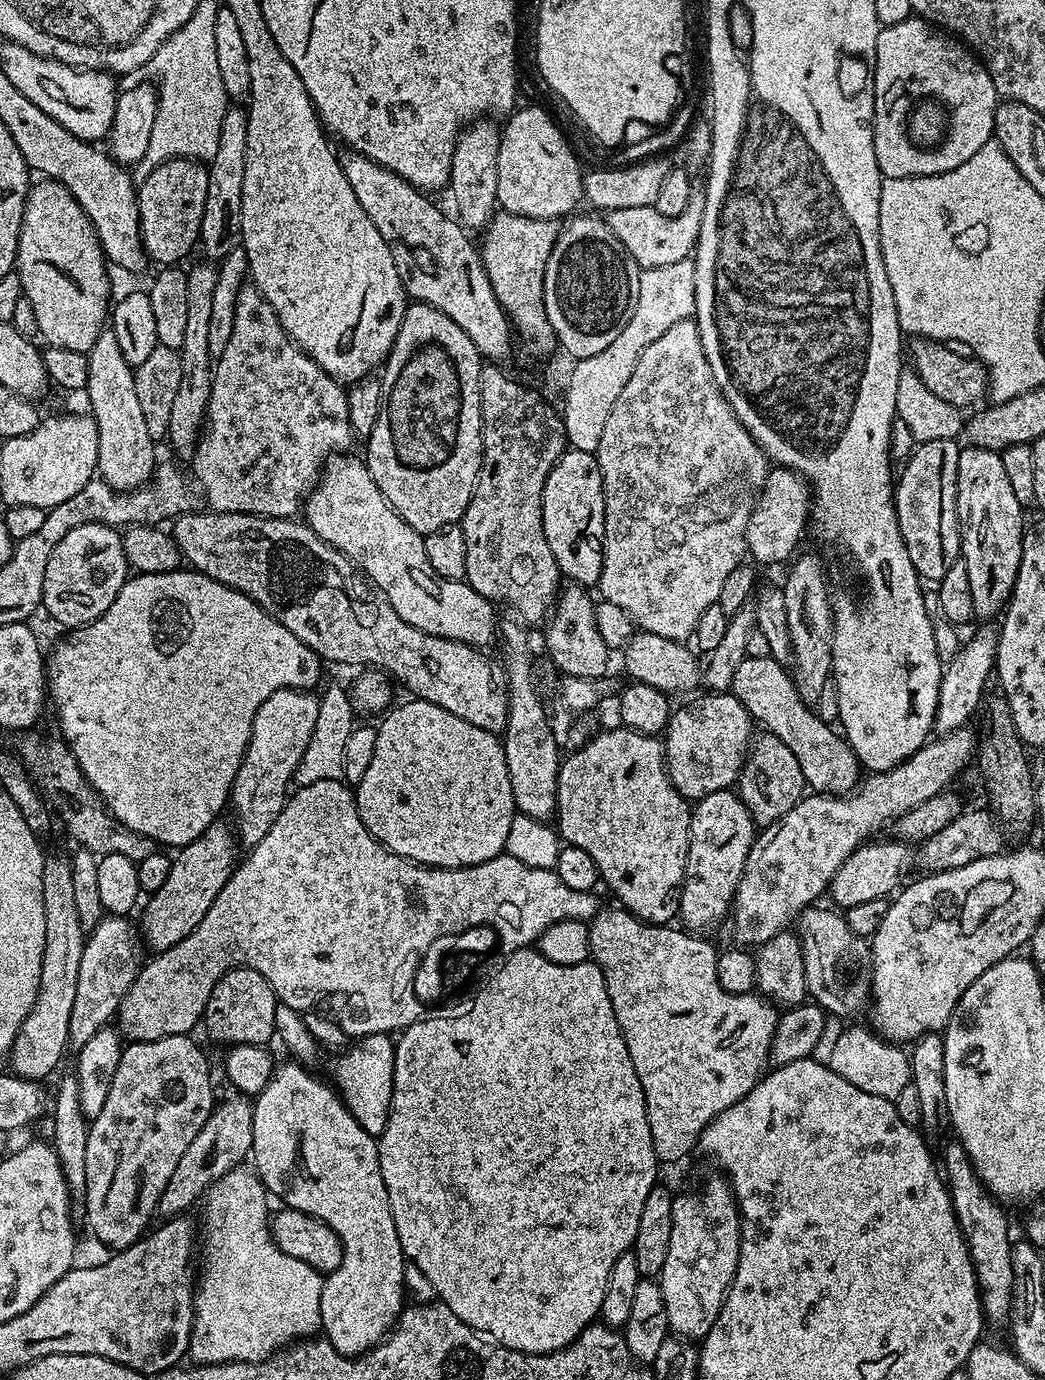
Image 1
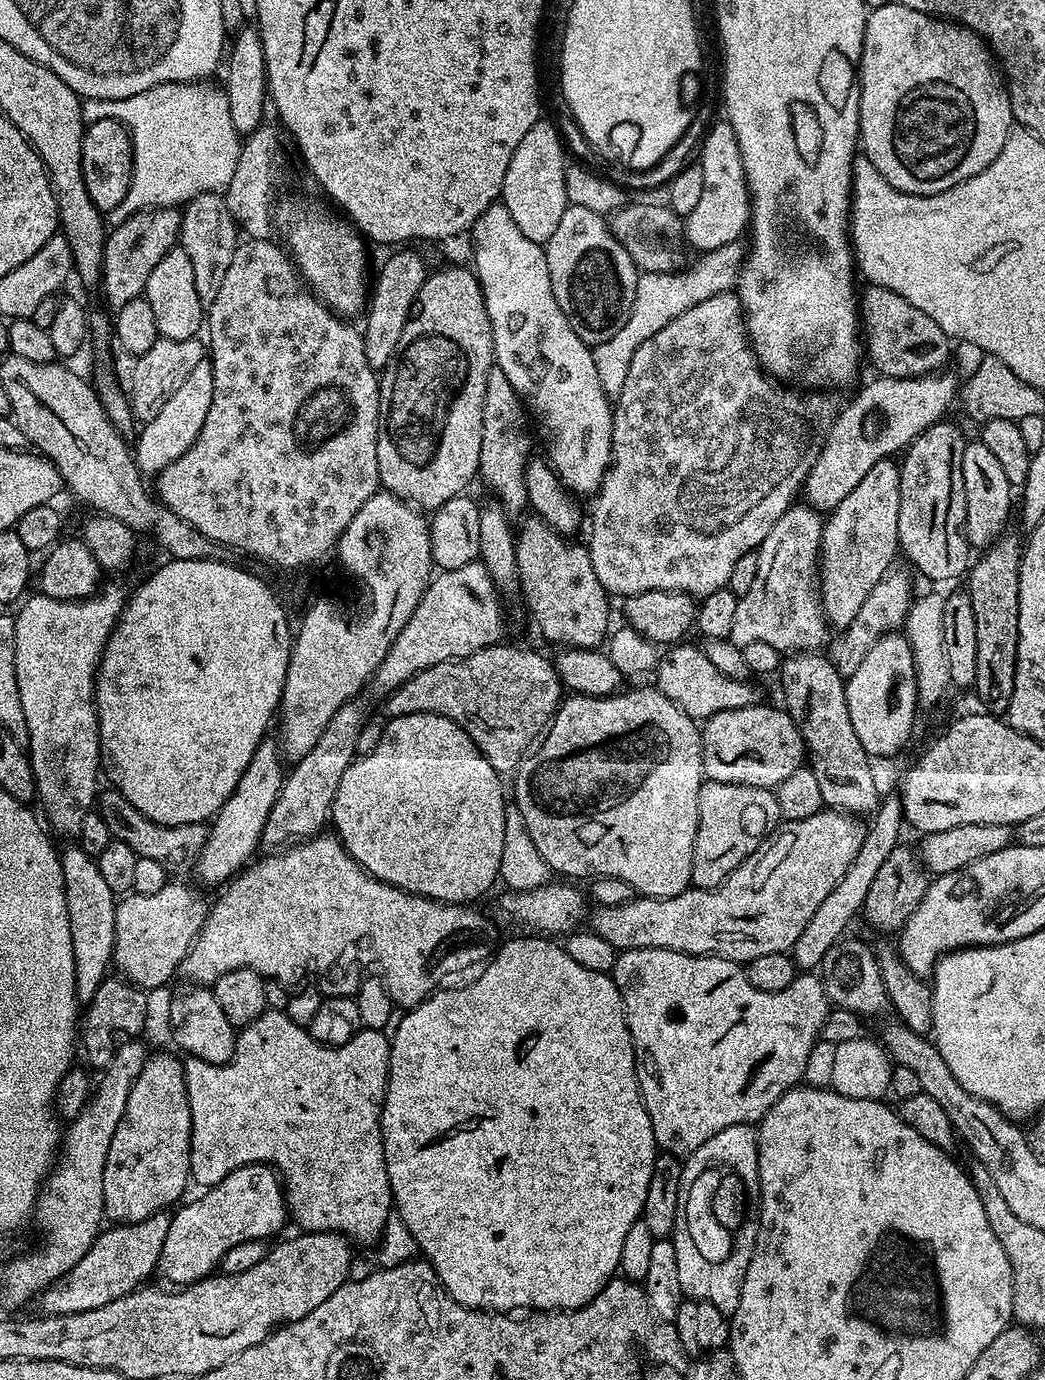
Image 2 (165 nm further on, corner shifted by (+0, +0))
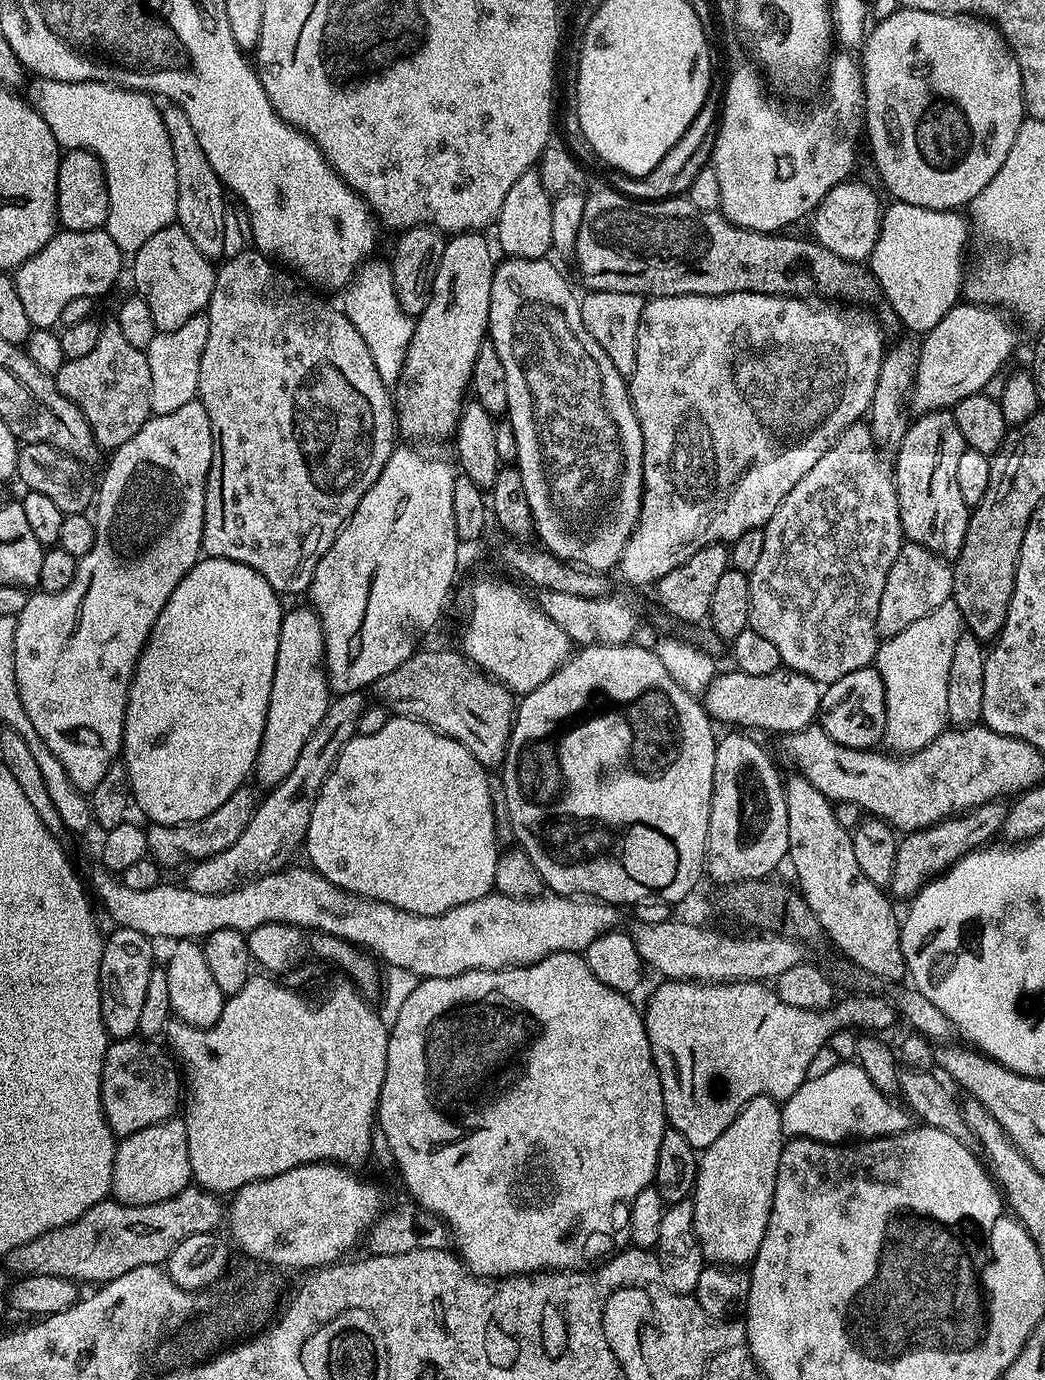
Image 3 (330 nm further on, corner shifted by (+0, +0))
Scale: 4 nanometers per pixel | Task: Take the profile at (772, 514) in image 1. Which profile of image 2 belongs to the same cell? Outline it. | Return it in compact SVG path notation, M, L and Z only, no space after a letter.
M948 370L931 376L890 378L877 375L875 379L844 409L839 409L817 460L803 482L803 499L821 514L836 508L838 502L862 482L870 466L903 453L928 427L943 421L944 411L958 396L958 382L956 384Z

